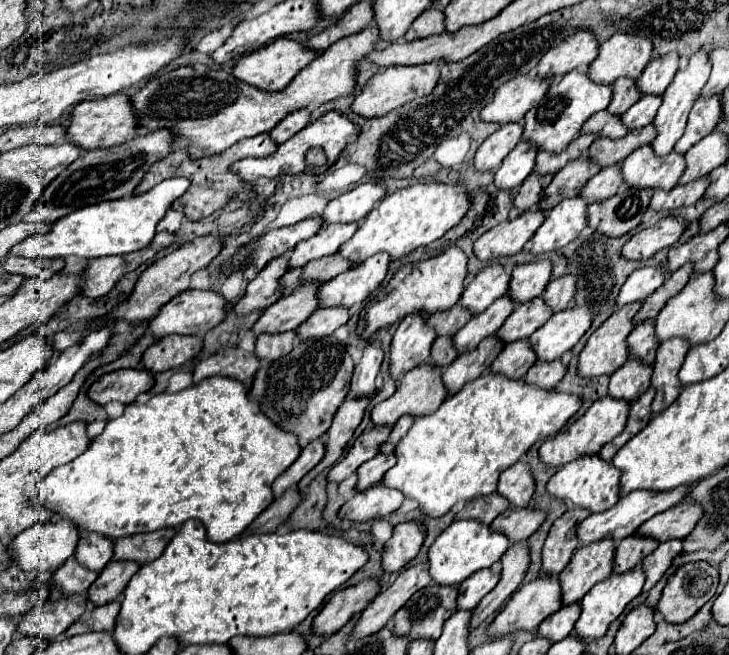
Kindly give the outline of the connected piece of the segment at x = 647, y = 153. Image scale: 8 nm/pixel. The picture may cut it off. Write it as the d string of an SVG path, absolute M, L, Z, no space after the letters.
M650 144L640 146L622 162L622 176L630 188L664 188L672 190L686 170L684 154L670 152L658 158Z

